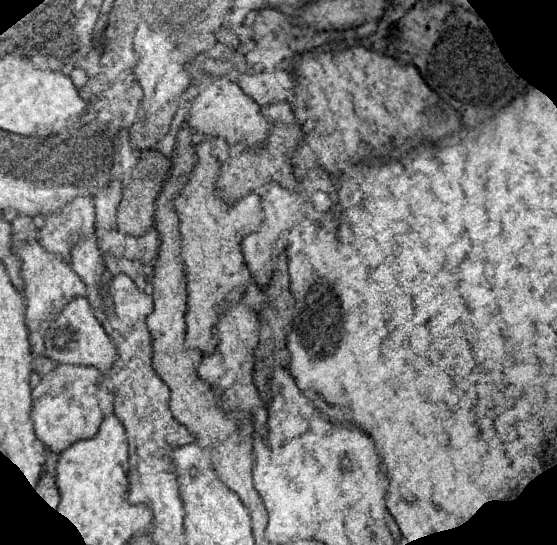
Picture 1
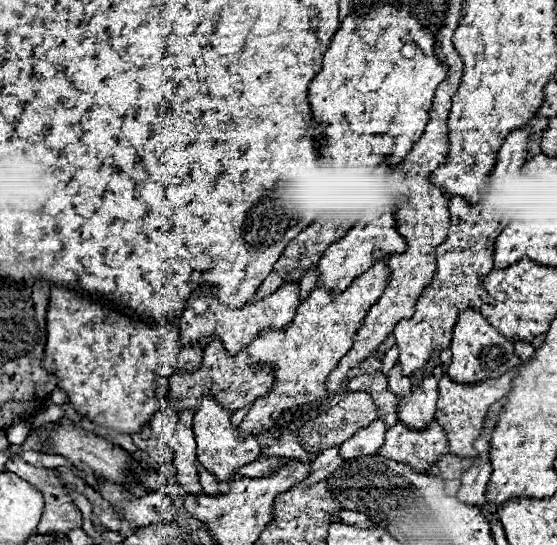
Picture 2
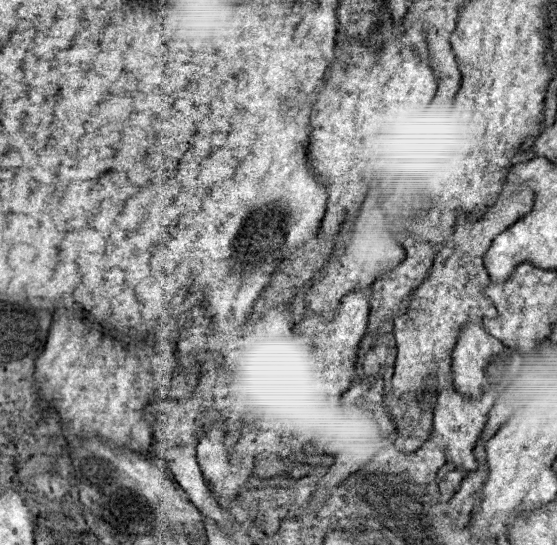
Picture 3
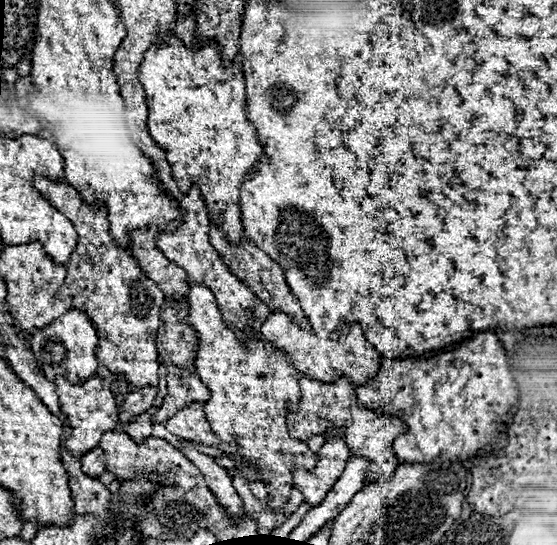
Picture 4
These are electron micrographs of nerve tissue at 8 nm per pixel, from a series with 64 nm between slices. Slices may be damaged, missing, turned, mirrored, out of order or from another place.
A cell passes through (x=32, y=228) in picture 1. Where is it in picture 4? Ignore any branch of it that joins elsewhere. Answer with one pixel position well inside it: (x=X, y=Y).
(x=92, y=462)

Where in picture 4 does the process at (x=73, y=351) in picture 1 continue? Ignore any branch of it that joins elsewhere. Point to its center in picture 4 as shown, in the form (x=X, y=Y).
(x=67, y=348)

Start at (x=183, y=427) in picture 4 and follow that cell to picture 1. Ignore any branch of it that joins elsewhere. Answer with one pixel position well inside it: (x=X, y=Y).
(x=135, y=215)

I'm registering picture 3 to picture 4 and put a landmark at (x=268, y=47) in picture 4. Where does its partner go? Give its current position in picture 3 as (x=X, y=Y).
(x=307, y=54)

